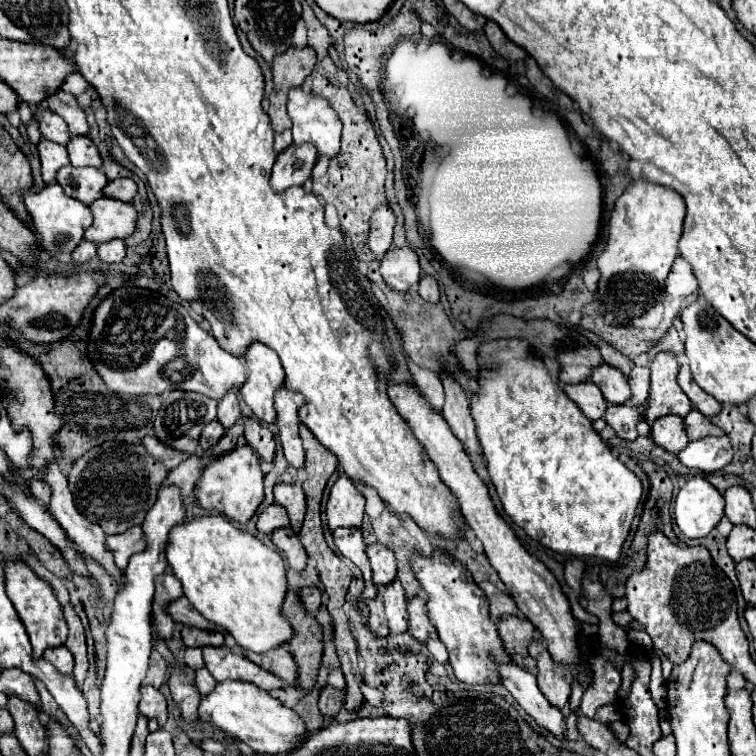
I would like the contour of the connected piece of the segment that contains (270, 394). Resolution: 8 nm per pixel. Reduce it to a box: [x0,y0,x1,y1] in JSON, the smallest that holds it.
[240,343,284,423]

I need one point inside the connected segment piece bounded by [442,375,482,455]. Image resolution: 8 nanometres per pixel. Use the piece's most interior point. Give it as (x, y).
(456, 411)

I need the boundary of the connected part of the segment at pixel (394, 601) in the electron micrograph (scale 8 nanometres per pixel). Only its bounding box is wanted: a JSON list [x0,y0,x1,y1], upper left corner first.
[378,581,408,633]

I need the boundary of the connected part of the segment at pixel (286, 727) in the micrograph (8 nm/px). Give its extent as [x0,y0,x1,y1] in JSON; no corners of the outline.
[198,681,304,753]

